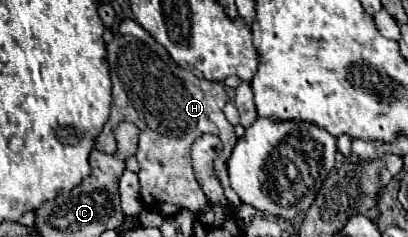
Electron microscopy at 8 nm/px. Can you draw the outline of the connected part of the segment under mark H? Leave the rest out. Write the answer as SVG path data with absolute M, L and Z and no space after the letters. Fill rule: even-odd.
M124 20L108 44L108 64L112 74L112 112L104 124L100 136L95 140L95 148L112 154L116 141L112 130L120 120L134 122L140 128L140 196L146 210L156 210L162 216L174 216L178 210L188 208L192 212L206 208L206 196L194 180L190 164L190 146L192 142L210 132L220 136L224 150L216 160L216 174L222 182L224 194L230 204L240 204L240 198L230 186L228 180L228 158L236 146L234 126L228 124L222 114L224 104L228 102L228 92L222 82L210 82L194 76L190 70L180 68L166 48L158 44L150 32L146 32L138 22ZM146 154L146 156L144 156ZM156 160L156 162L152 162Z

